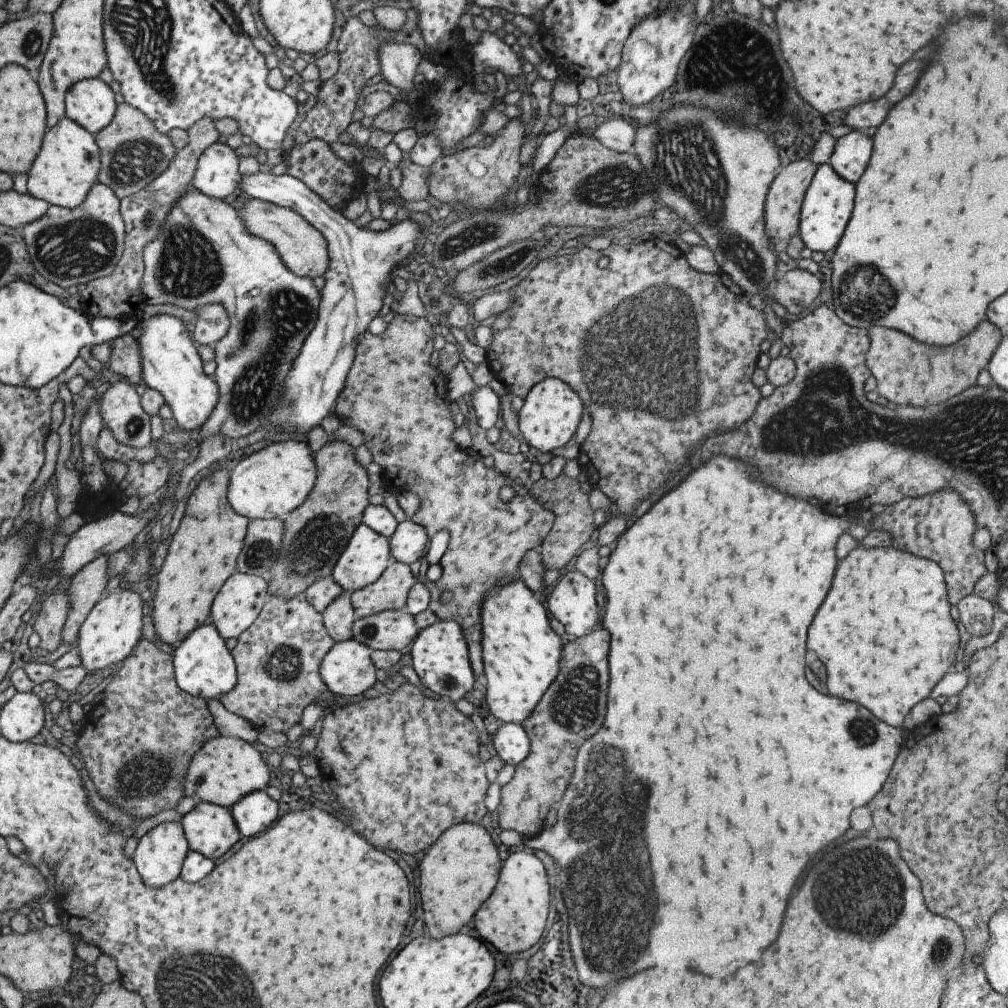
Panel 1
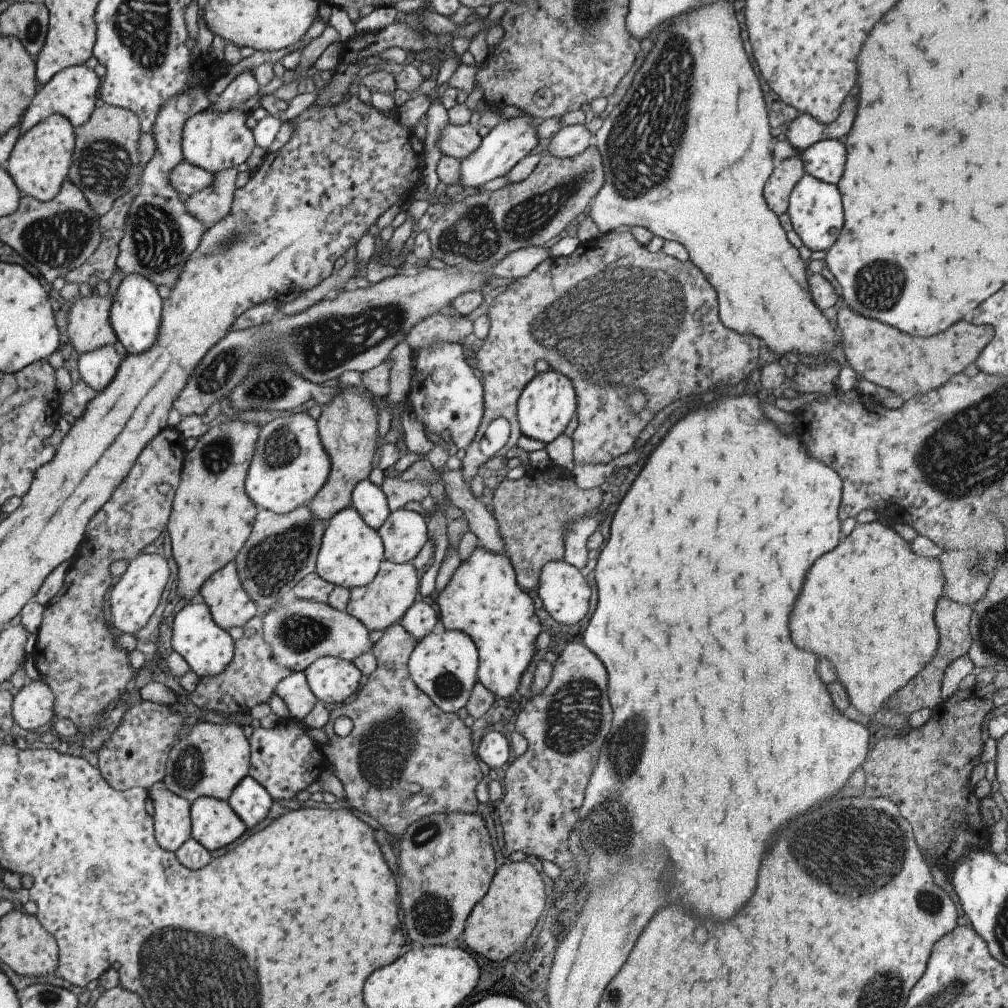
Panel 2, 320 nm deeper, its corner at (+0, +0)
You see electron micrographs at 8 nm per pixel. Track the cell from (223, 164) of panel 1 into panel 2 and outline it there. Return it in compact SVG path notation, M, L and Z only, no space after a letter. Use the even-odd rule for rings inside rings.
M240 108L226 111L205 109L191 115L184 122L180 142L183 160L197 168L206 170L208 173L230 169L245 162L254 146L252 130L245 126L247 115Z

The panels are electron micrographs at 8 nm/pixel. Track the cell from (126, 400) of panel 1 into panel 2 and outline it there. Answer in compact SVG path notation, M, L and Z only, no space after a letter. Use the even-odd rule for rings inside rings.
M113 345L78 353L77 368L81 381L93 390L101 390L101 386L107 386L107 380L113 378L119 361Z

